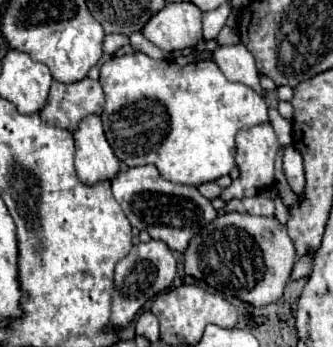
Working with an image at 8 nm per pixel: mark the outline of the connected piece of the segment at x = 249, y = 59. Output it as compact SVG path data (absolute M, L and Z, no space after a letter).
M244 45L218 47L214 51L212 59L220 67L220 71L226 75L226 79L240 81L240 83L256 89L258 93L264 91L260 87L260 81L258 81L258 71L256 71L254 57L248 53L248 49Z

